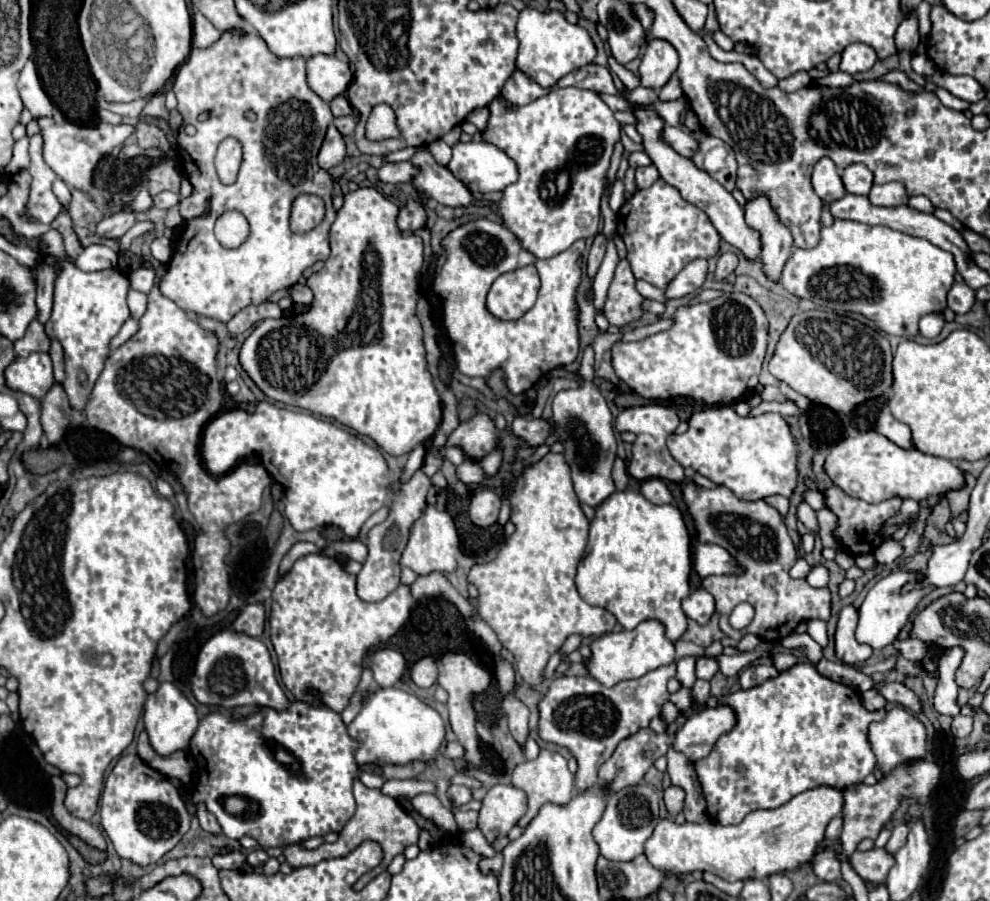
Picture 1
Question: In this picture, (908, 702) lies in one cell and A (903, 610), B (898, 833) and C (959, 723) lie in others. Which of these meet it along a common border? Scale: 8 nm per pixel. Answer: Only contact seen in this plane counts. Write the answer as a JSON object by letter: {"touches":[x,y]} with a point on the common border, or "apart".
{"A":"apart","B":"apart","C":"apart"}

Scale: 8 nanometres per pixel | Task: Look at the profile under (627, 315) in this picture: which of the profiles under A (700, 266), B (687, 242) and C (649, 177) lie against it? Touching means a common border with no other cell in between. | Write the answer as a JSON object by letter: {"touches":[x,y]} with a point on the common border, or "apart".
{"A":"apart","B":{"touches":[631,269]},"C":"apart"}

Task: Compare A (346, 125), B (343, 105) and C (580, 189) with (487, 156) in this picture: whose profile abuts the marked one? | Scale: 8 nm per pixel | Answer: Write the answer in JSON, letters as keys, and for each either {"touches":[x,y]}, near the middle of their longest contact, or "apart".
{"A":"apart","B":"apart","C":{"touches":[508,156]}}

